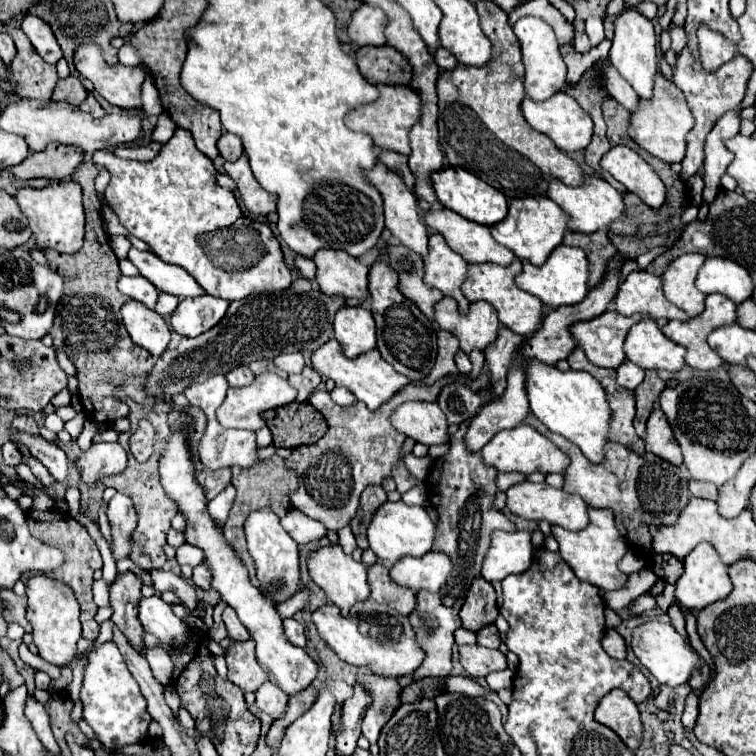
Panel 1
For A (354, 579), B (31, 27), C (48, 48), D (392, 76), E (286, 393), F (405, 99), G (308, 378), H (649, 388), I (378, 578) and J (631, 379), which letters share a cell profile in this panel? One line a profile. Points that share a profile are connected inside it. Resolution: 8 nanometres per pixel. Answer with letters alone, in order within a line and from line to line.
A
B C
D
E
F
G
H
I
J

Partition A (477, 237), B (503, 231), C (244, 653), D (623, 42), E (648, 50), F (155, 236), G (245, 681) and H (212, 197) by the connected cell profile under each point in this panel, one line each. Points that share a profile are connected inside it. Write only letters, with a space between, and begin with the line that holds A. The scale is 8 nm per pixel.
A
B
C G
D E
F H

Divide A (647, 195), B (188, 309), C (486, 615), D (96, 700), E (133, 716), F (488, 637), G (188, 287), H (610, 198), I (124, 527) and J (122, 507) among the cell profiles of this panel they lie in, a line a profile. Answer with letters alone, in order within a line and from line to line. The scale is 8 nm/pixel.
A
B
C
D E
F
G
H
I J

